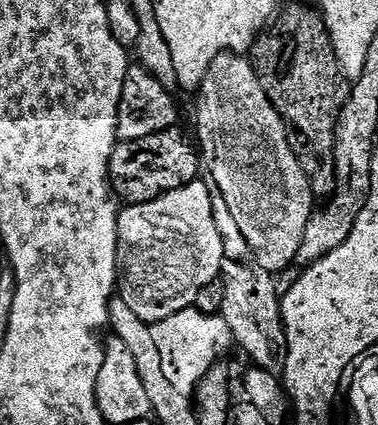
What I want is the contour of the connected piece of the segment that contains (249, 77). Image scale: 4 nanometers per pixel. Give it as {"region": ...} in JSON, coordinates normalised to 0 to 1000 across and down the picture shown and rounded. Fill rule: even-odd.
{"region":[[[640,125],[571,132],[561,153],[550,153],[550,172],[540,172],[540,191],[521,207],[519,224],[529,365],[540,376],[542,400],[548,393],[566,419],[563,438],[587,456],[593,473],[603,473],[603,492],[614,492],[614,511],[624,518],[624,529],[635,529],[646,567],[656,567],[675,609],[696,624],[775,621],[804,558],[804,539],[836,494],[836,461],[820,419],[804,407],[778,355],[757,287],[746,282],[720,238],[709,238],[709,219],[698,219],[677,181],[669,146]]]}

